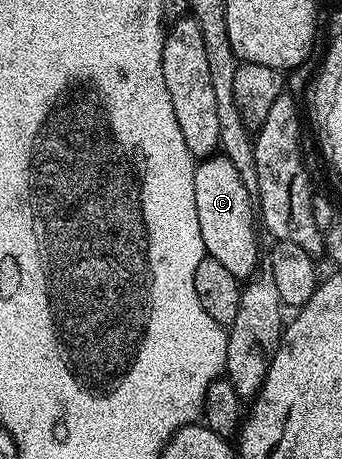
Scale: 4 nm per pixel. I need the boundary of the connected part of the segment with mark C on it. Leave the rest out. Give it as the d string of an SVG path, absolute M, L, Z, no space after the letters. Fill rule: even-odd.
M212 154L200 159L193 174L193 198L197 198L197 222L201 226L201 242L206 255L221 262L221 266L225 266L229 274L240 278L254 276L260 267L259 236L255 233L257 208L253 203L253 193L245 190L245 182L241 182L241 174L237 174L237 166L233 166L233 162L229 162L229 158L222 154Z

